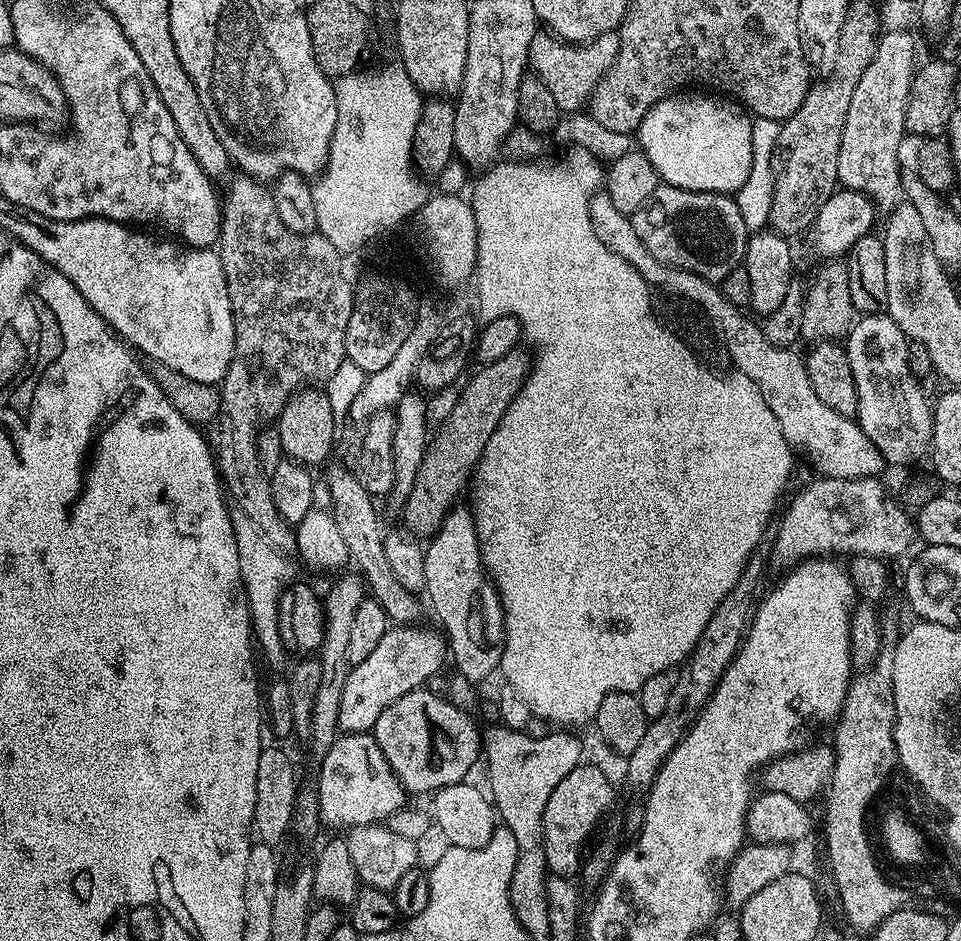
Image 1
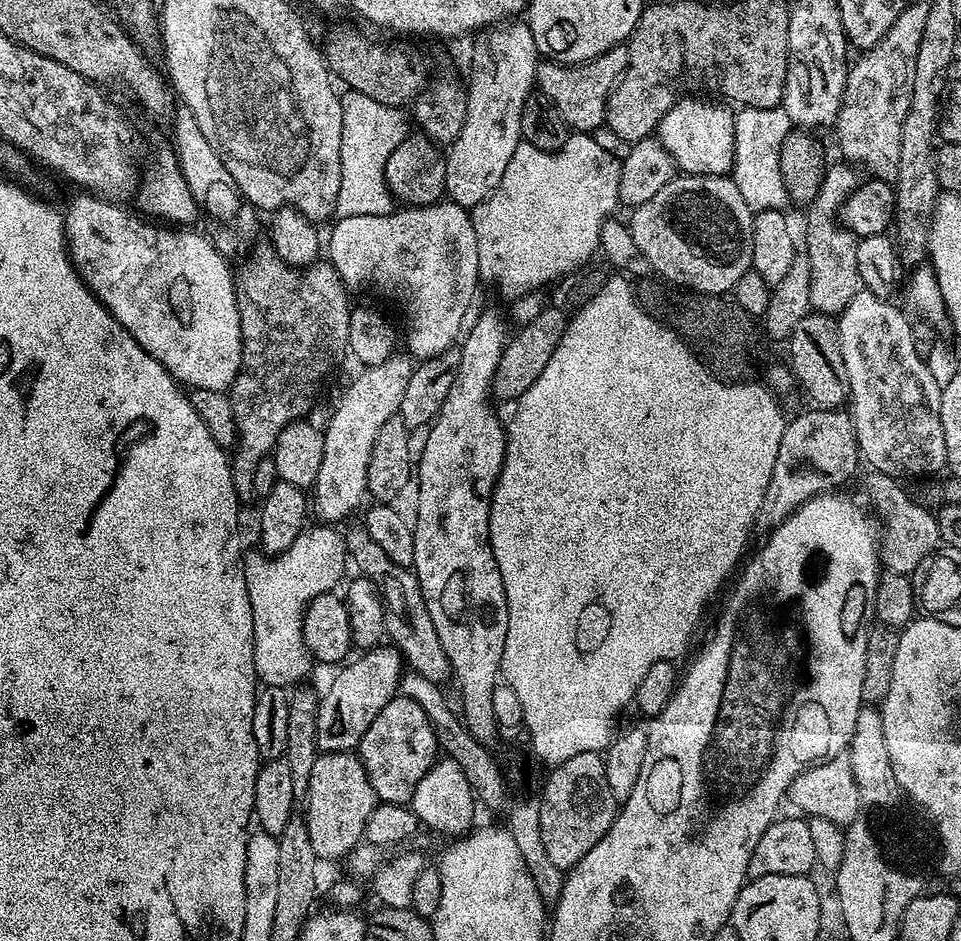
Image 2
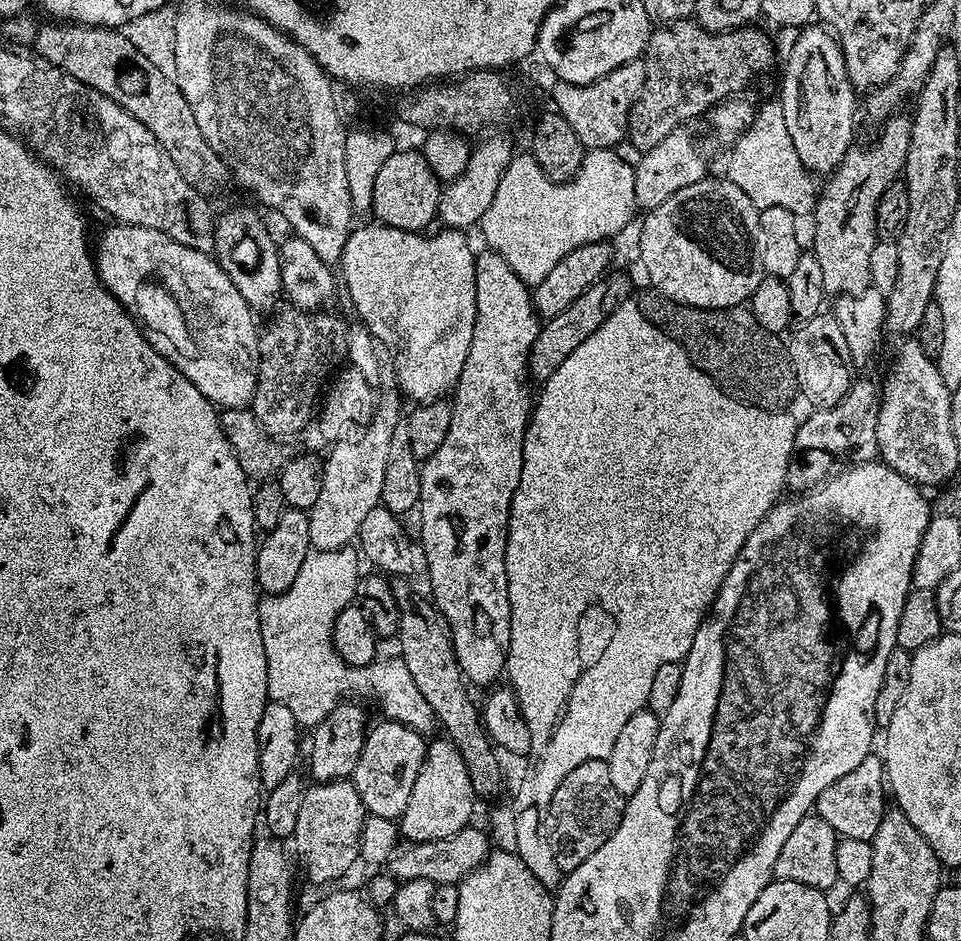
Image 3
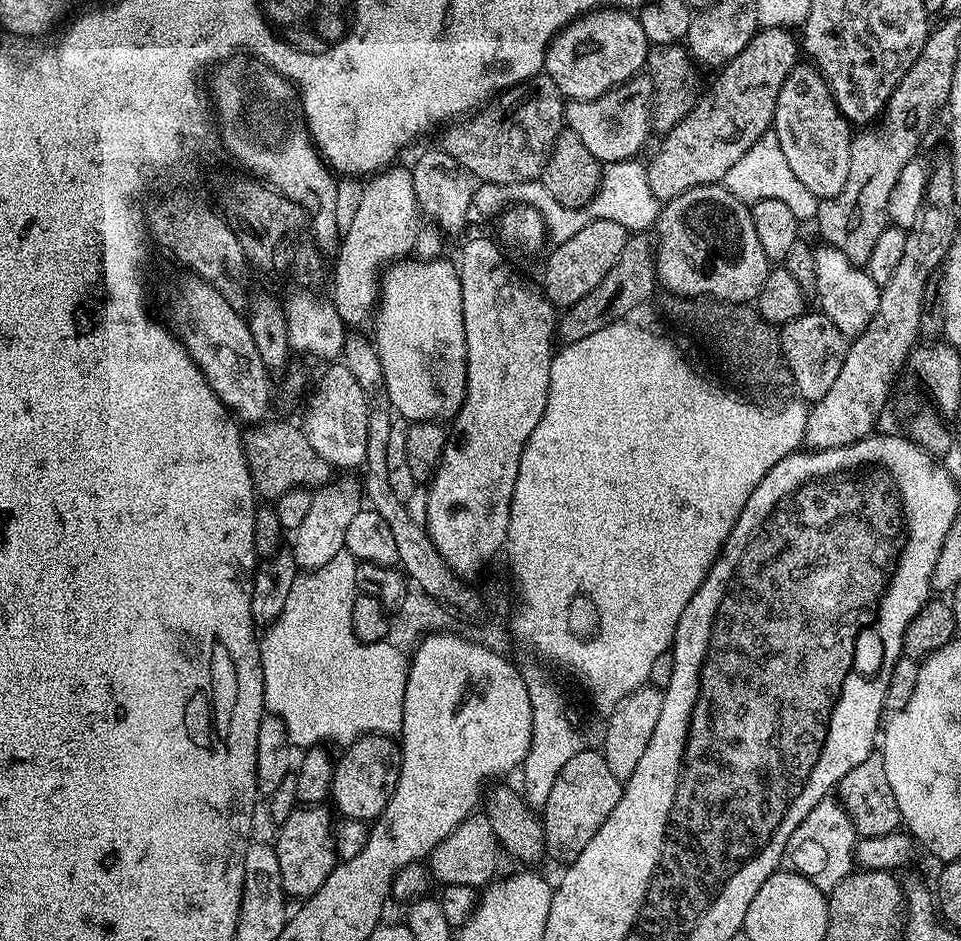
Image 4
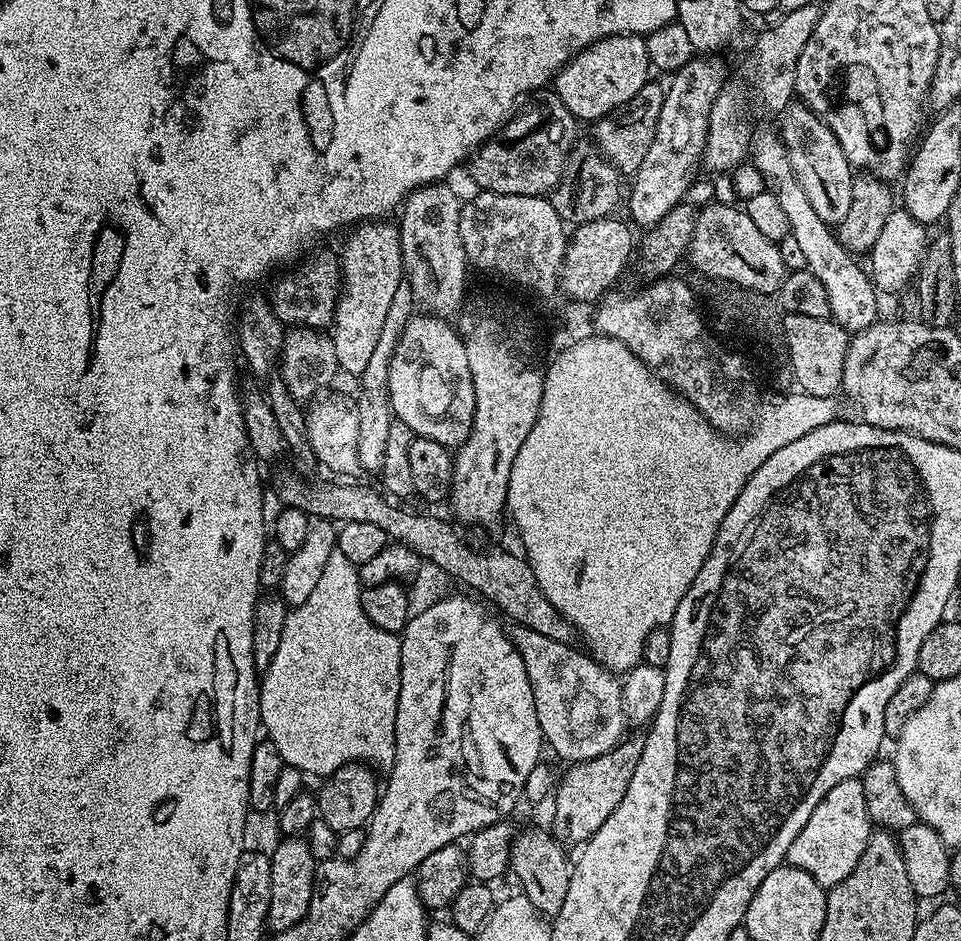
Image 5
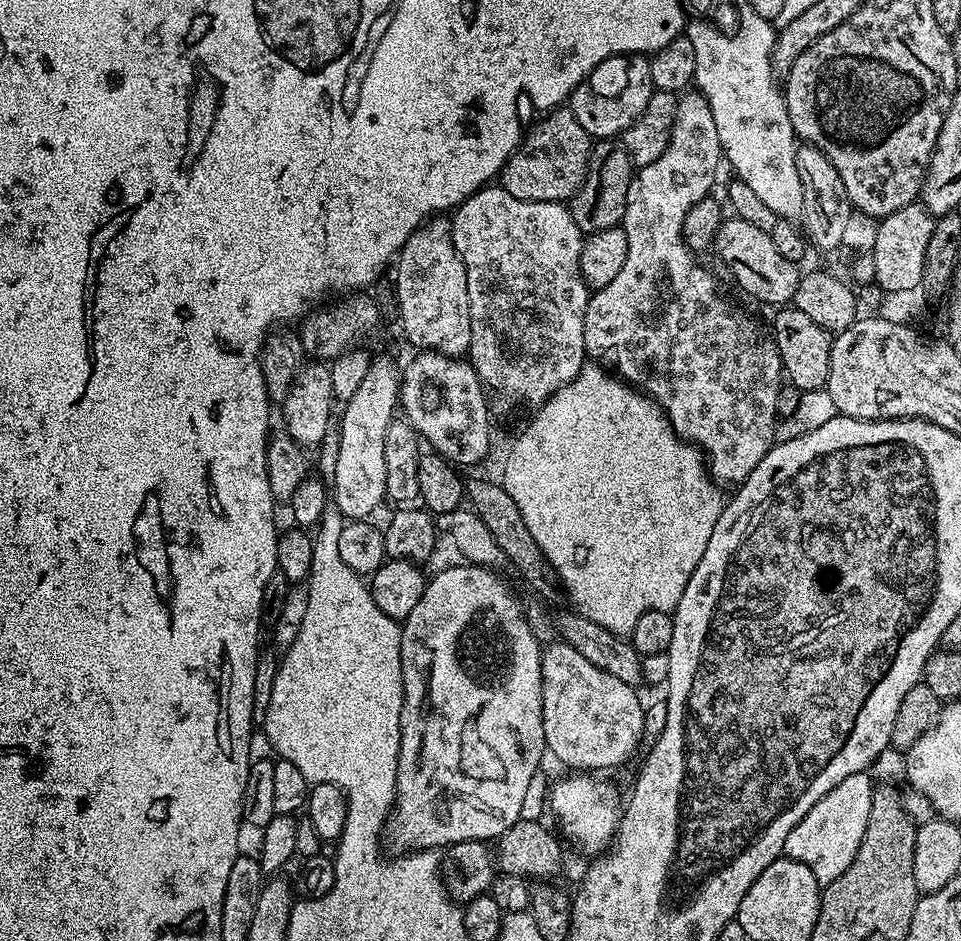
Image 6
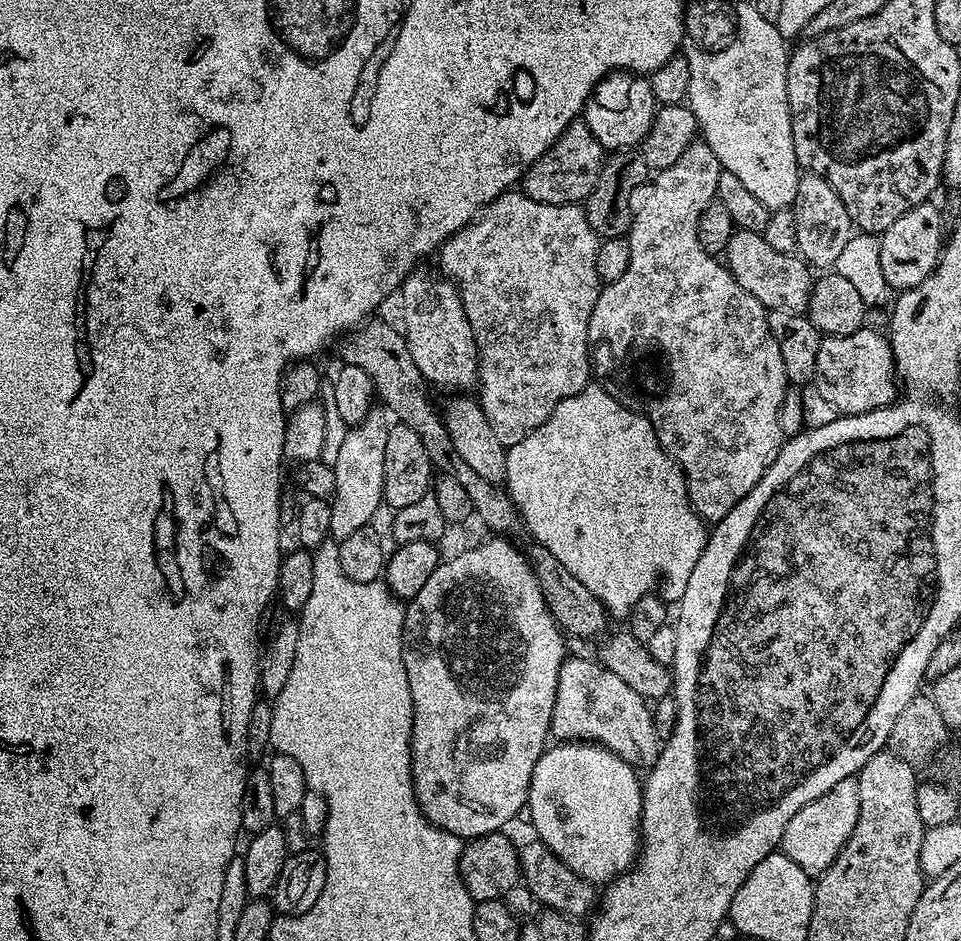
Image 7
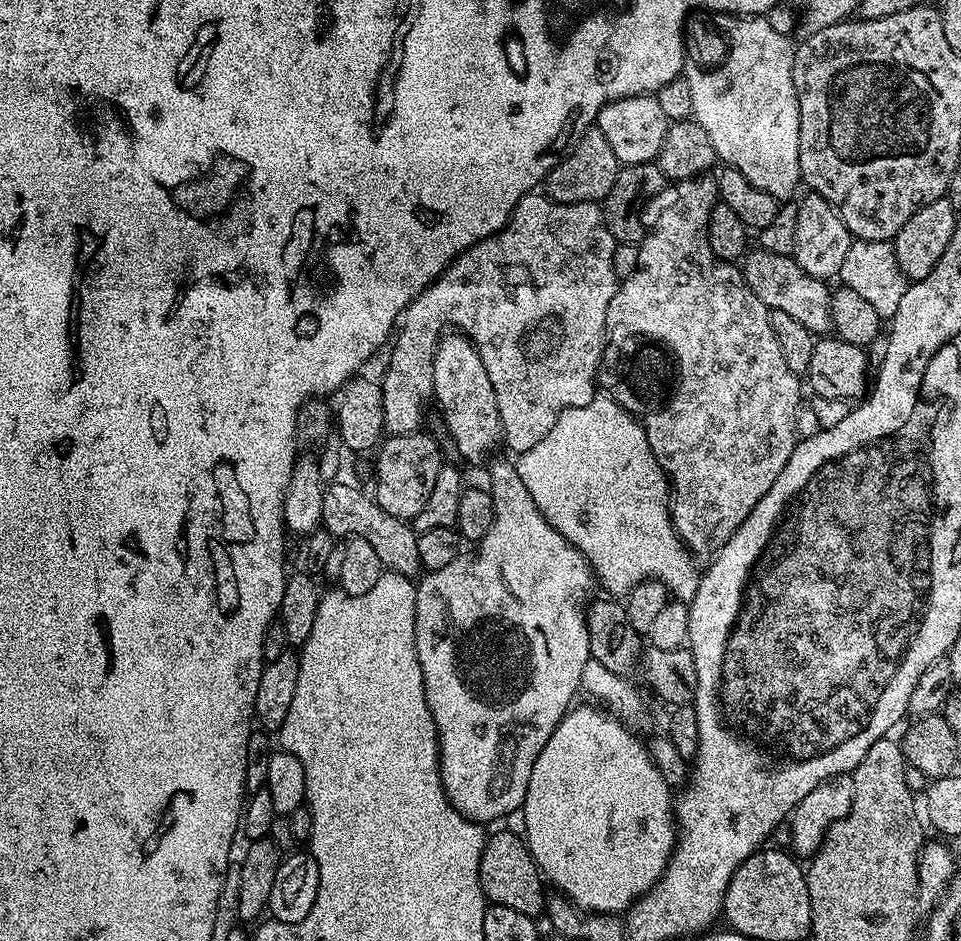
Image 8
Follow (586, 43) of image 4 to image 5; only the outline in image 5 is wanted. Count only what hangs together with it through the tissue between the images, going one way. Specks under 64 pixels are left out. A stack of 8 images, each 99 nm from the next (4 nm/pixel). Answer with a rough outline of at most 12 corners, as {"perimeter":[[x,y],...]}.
{"perimeter":[[607,36],[556,74],[554,93],[595,122],[649,83],[643,36]]}

